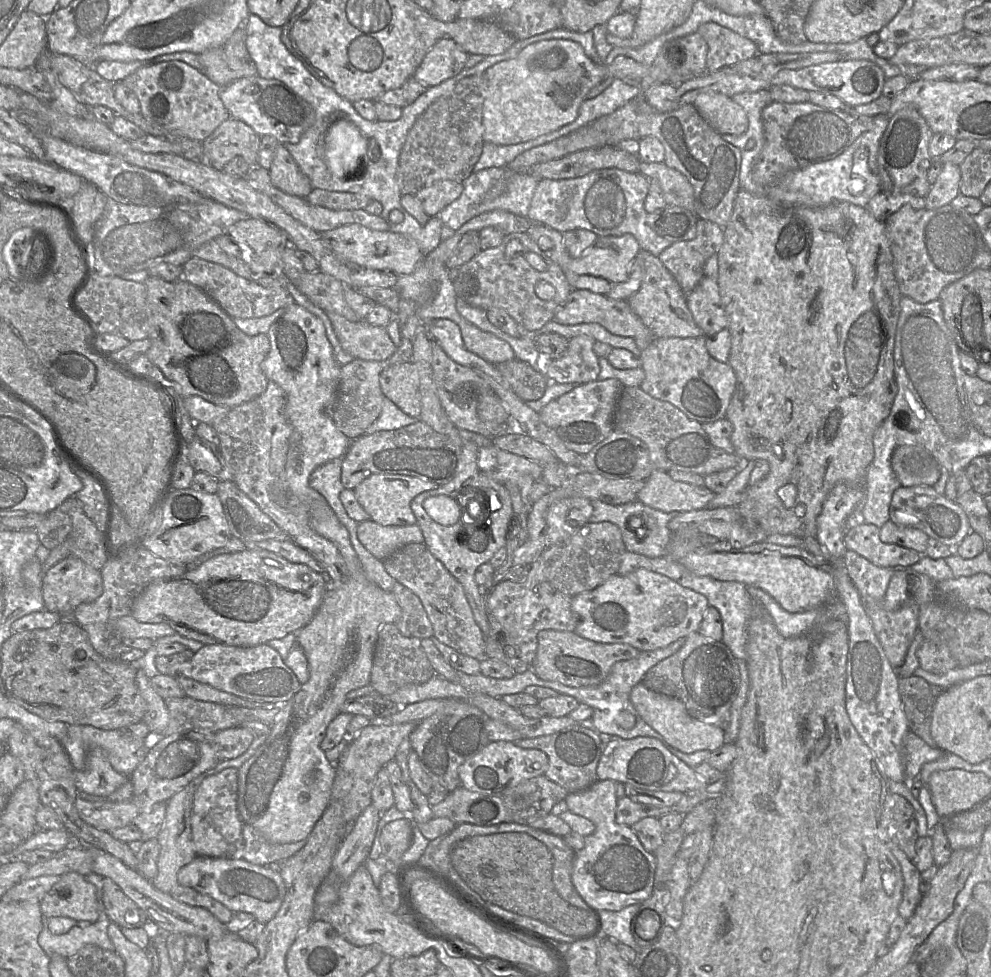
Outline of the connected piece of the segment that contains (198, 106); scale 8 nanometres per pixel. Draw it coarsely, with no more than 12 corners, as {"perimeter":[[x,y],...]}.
{"perimeter":[[183,61],[121,81],[143,117],[203,142],[231,116],[220,87]]}

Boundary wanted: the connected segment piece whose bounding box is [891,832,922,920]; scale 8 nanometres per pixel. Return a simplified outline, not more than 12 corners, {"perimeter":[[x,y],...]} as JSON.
{"perimeter":[[897,846],[891,851],[904,879],[898,914],[911,918],[922,899],[921,872]]}

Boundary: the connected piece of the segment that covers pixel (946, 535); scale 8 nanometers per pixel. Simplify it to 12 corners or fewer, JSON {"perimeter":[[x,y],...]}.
{"perimeter":[[931,486],[898,487],[890,520],[955,548],[964,510]]}

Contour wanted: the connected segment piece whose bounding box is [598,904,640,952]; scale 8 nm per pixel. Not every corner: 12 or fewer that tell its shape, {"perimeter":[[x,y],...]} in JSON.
{"perimeter":[[640,904],[599,910],[603,935],[638,951],[631,921]]}

